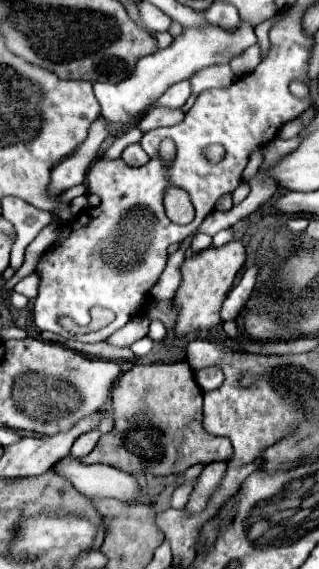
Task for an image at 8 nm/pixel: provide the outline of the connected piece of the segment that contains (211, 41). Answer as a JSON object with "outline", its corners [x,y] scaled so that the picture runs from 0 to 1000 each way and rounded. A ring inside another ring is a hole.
{"outline":[[[752,39],[752,53],[727,53],[727,60],[715,60],[708,53],[690,53],[683,46],[665,46],[665,42],[646,42],[633,49],[577,49],[577,56],[564,63],[552,63],[527,84],[439,102],[426,109],[414,130],[401,137],[389,137],[382,144],[295,148],[295,165],[301,165],[301,176],[313,179],[313,204],[326,211],[339,211],[345,218],[364,218],[364,239],[376,239],[539,148],[602,137],[614,127],[627,127],[646,116],[715,112],[734,98],[746,98],[752,91],[765,91],[771,84],[784,84],[796,77],[803,77],[803,60],[796,60],[790,46],[777,46],[777,39]]]}

